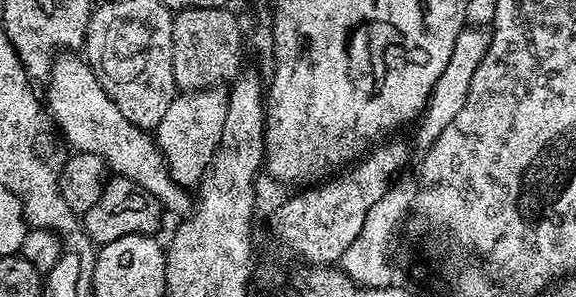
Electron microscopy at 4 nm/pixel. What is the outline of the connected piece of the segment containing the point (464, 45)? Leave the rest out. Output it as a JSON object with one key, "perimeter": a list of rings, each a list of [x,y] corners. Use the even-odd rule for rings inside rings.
{"perimeter":[[[468,26],[457,35],[444,73],[440,74],[440,78],[437,79],[426,110],[415,125],[417,127],[414,134],[416,140],[412,140],[410,144],[413,157],[420,158],[426,153],[431,148],[432,142],[440,136],[441,131],[456,118],[457,114],[460,114],[460,109],[464,106],[465,99],[468,98],[472,77],[476,74],[476,69],[484,60],[484,54],[487,53],[488,46],[491,44],[490,33],[491,31],[484,26]]]}

